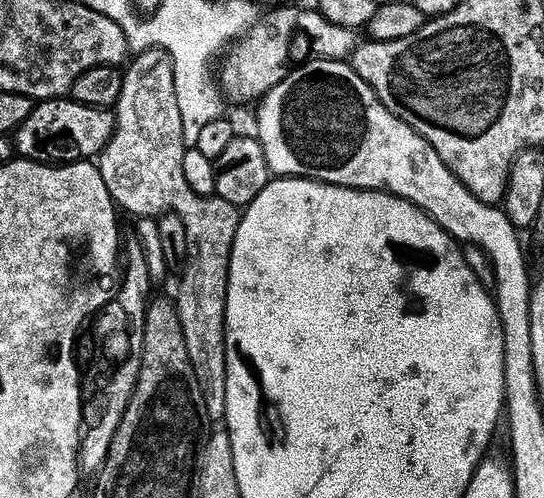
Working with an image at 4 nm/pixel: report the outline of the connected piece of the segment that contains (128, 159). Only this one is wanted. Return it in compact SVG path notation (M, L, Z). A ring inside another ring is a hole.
M148 48L138 53L139 57L132 59L126 65L123 72L123 85L121 86L121 98L119 103L115 105L113 111L115 114L115 133L109 142L109 146L105 146L105 150L97 157L97 167L101 178L105 178L105 186L109 190L109 194L114 198L116 205L124 213L135 216L134 218L158 218L164 212L176 212L181 217L185 230L188 231L188 254L185 267L182 269L184 280L179 284L179 300L177 299L177 307L179 309L179 325L185 334L185 342L189 346L189 362L193 362L193 370L197 374L197 382L201 382L201 394L205 398L205 410L209 414L212 422L223 422L227 418L227 387L229 386L229 370L227 369L227 343L225 342L225 318L227 317L227 291L229 290L229 270L231 269L231 255L233 254L233 246L237 238L237 230L239 229L239 221L241 219L240 209L235 208L229 202L218 198L204 198L198 196L189 182L185 182L185 154L188 150L188 143L183 137L183 119L181 118L181 106L177 106L177 82L175 81L175 62L172 60L168 52L162 52L159 48Z

